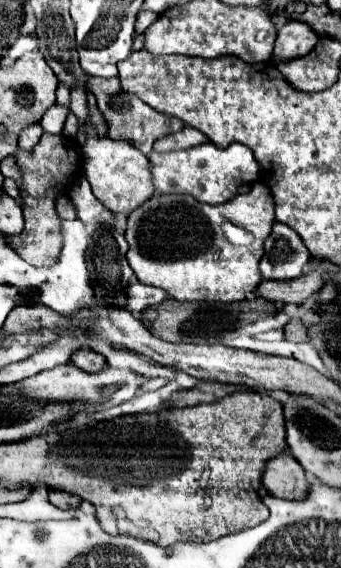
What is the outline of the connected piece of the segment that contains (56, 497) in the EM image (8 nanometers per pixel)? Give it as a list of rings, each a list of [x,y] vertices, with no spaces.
[[[49,490],[49,500],[51,504],[55,504],[61,510],[75,510],[81,504],[79,496],[67,494],[67,492],[59,492],[59,490]]]

